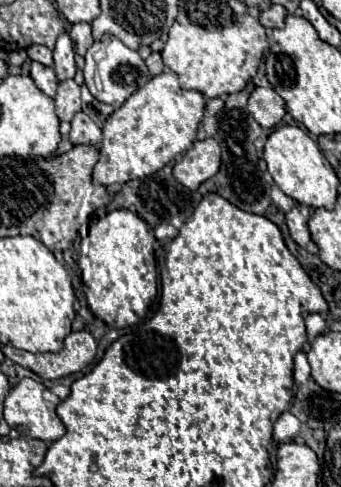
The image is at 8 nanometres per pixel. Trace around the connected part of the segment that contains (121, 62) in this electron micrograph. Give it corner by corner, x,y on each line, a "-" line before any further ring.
110,38
104,46
104,58
96,64
96,80
102,90
96,92
94,98
112,106
122,106
150,80
150,72
136,50
130,50
118,38

